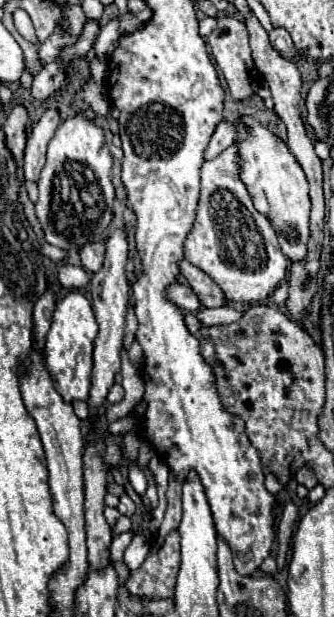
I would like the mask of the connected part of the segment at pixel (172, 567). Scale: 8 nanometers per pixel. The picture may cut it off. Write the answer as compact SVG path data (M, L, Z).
M179 531L167 533L163 545L151 551L143 565L125 581L125 589L139 599L173 599L179 569Z

